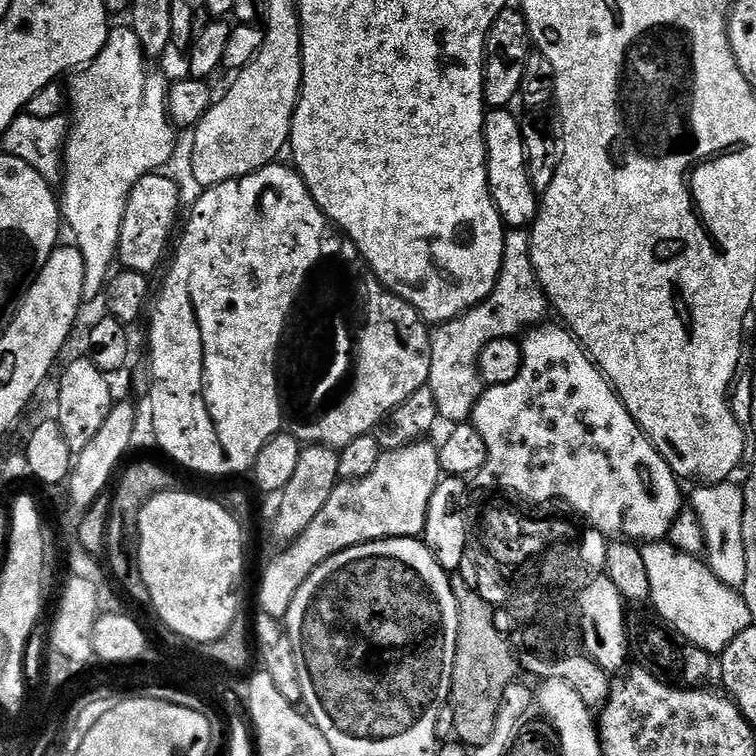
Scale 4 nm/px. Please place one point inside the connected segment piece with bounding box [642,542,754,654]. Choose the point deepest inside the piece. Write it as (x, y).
(689, 597)

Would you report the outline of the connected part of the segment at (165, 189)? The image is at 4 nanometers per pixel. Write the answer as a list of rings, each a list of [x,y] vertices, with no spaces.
[[[154,171],[141,178],[134,190],[130,190],[130,198],[126,202],[126,214],[122,218],[116,255],[119,267],[129,272],[152,274],[163,262],[164,255],[166,260],[178,232],[176,219],[182,211],[182,188],[177,181],[175,184],[170,177],[160,175],[164,174]]]

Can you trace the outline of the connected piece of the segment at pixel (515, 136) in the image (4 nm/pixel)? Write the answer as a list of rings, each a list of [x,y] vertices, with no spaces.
[[[492,110],[484,117],[484,141],[488,147],[488,185],[496,203],[496,209],[505,225],[512,230],[524,230],[536,223],[538,192],[532,189],[533,177],[528,175],[529,153],[526,151],[526,136],[520,133],[520,124],[508,110]]]

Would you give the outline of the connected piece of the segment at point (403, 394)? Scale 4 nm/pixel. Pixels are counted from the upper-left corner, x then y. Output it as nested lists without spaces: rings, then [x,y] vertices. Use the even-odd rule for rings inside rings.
[[[391,290],[390,298],[395,299],[388,300],[388,310],[374,314],[380,318],[372,316],[371,327],[364,333],[355,393],[343,407],[326,413],[318,425],[305,423],[299,429],[299,439],[305,445],[324,445],[335,450],[345,448],[347,444],[354,442],[354,438],[375,433],[396,408],[402,406],[420,387],[427,385],[432,361],[433,333],[419,310],[410,306],[410,302],[395,296]]]

